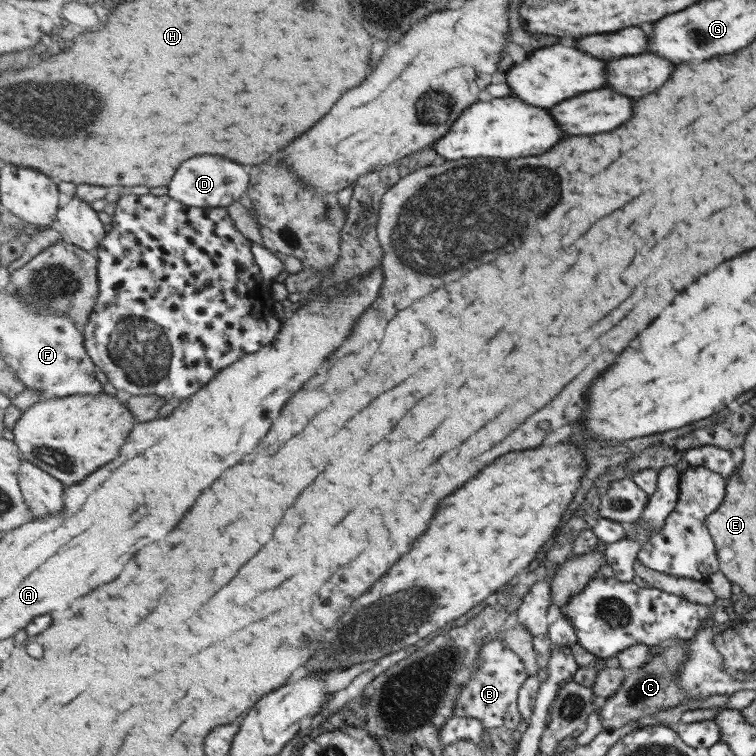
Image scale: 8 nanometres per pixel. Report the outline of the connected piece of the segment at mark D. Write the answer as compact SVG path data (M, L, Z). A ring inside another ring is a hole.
M197 156L181 164L181 170L177 170L173 182L168 186L168 195L185 203L185 206L226 207L246 194L250 186L249 174L241 164L235 164L221 156Z

